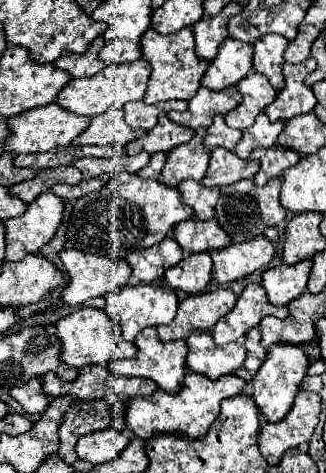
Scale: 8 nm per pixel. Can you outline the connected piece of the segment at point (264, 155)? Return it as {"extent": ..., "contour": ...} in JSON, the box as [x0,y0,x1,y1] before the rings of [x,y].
{"extent":[250,144,300,186],"contour":[[[280,144],[270,148],[260,148],[250,154],[250,160],[260,162],[260,172],[254,176],[254,182],[258,186],[264,186],[272,178],[282,178],[284,170],[298,164],[300,154],[292,152],[290,148],[282,148]]]}

